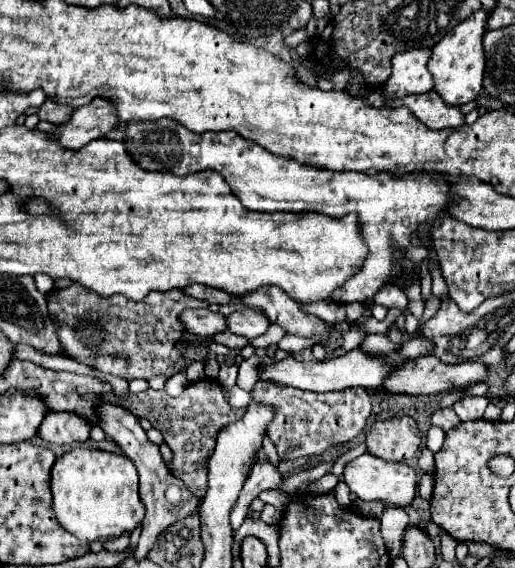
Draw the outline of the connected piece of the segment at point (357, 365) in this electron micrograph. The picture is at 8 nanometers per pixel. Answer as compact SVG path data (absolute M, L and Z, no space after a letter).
M412 337L408 343L402 345L400 353L384 355L384 357L368 357L360 349L354 349L346 353L344 357L332 359L332 361L298 361L296 357L286 357L276 363L266 363L258 365L258 379L260 381L270 381L274 385L290 385L314 393L328 393L328 391L342 391L348 387L364 387L364 389L376 389L382 387L382 381L392 369L400 367L408 359L416 359L420 355L430 355L432 351L432 341L426 337Z

